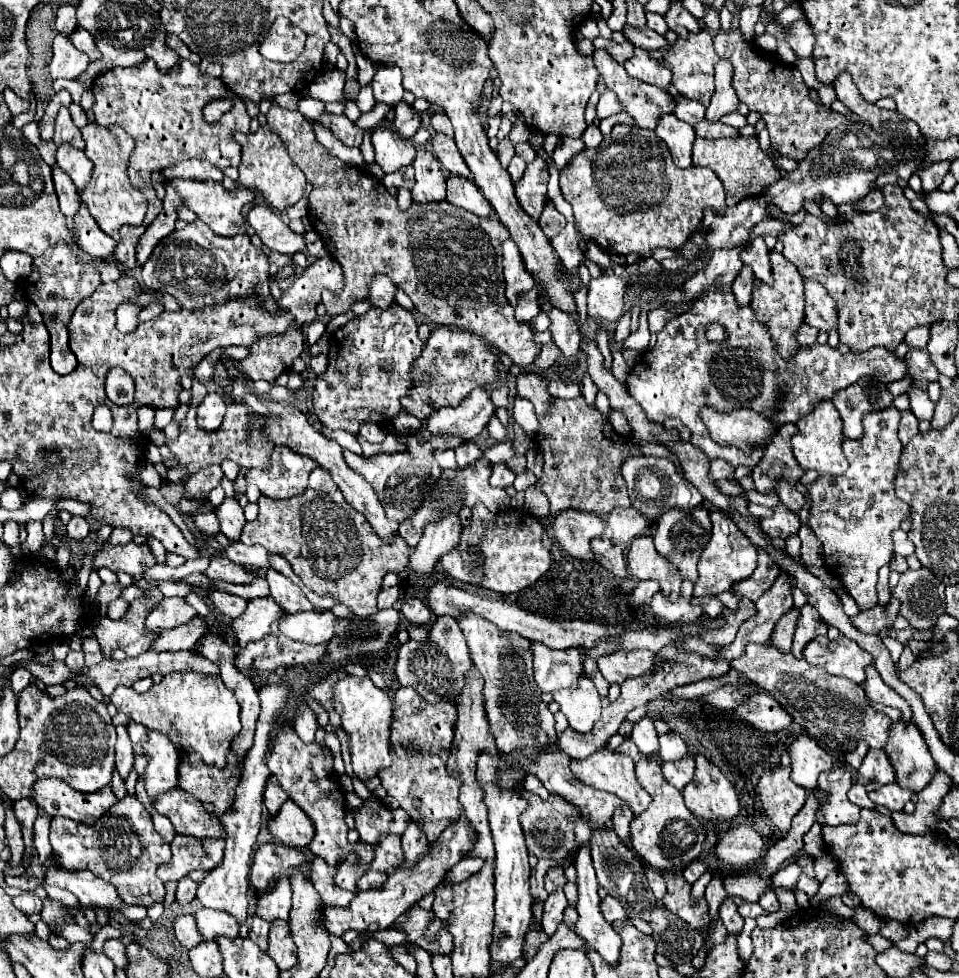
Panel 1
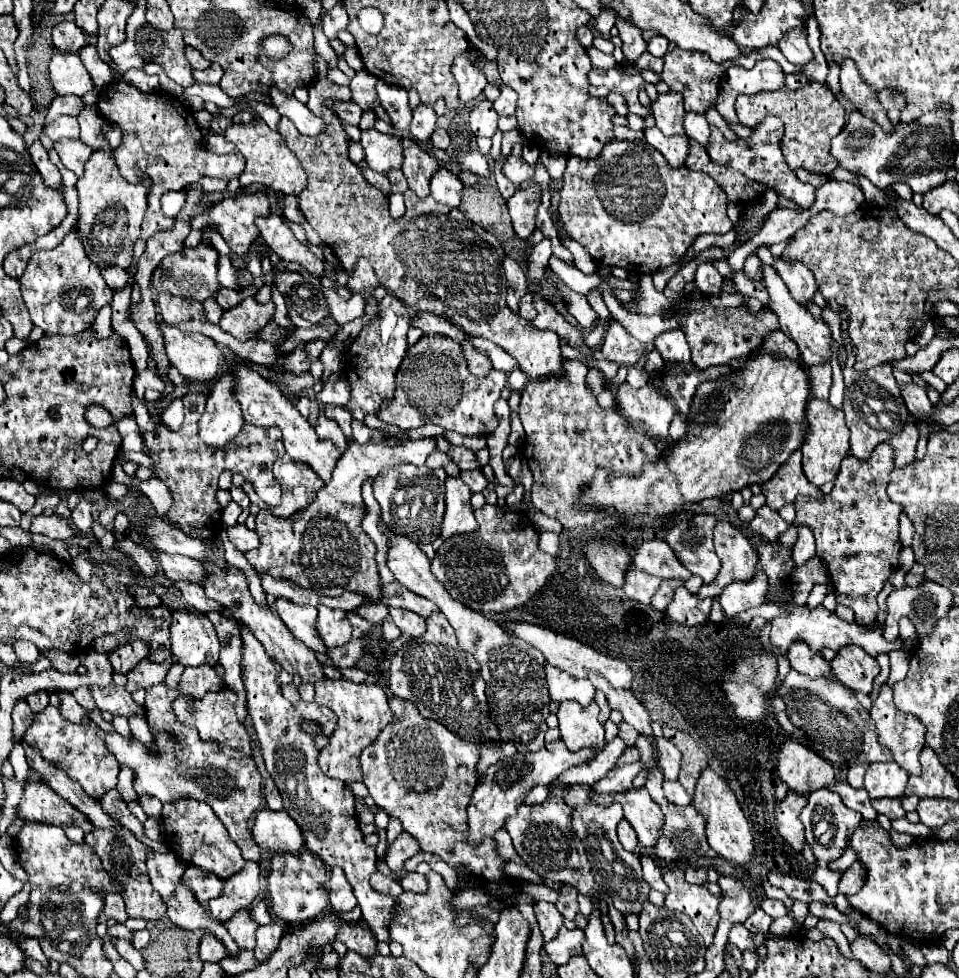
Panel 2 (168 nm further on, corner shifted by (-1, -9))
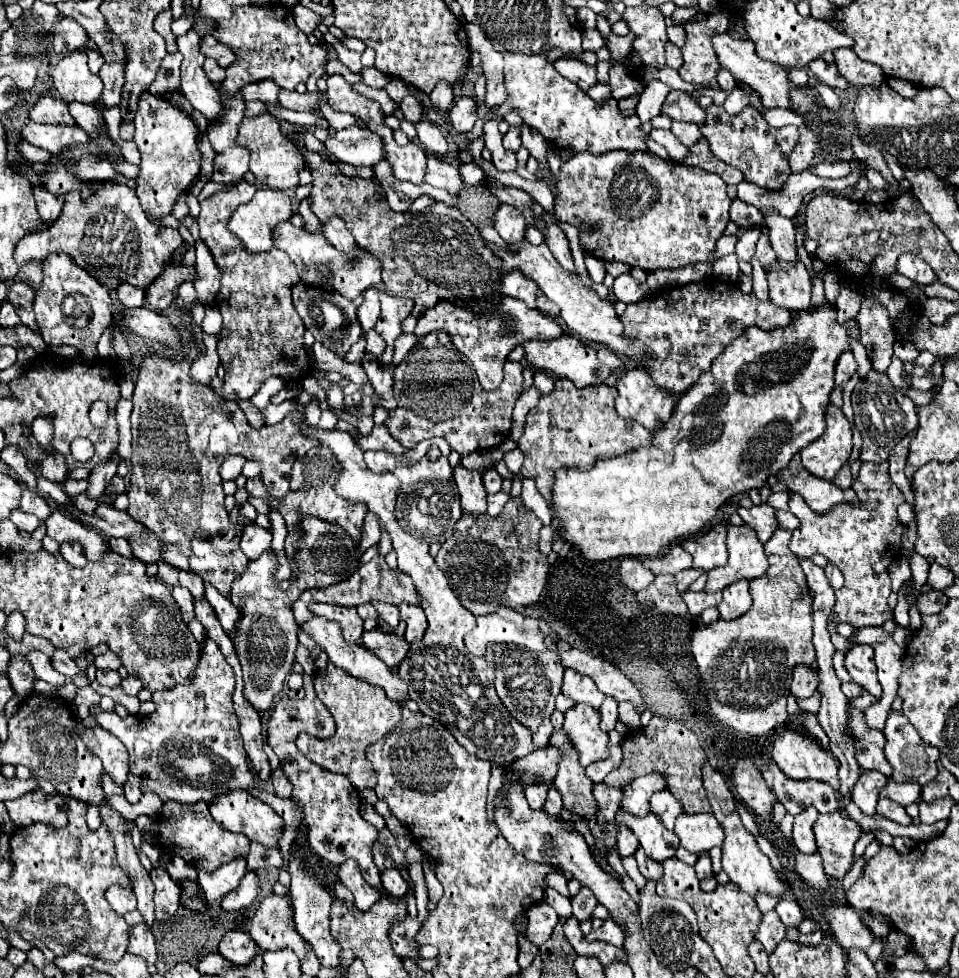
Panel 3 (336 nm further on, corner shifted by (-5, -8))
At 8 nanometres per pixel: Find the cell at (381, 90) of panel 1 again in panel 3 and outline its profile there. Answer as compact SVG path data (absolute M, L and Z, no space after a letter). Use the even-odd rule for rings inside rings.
M404 97L404 101L400 103L400 109L404 113L404 119L410 123L418 123L422 119L422 111L420 111L418 101L414 97Z

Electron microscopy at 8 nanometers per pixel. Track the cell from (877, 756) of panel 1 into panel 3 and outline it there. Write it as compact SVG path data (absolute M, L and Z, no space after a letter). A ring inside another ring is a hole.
M888 777L888 783L880 789L880 797L888 797L906 807L914 801L920 801L920 785L916 785L912 781L896 783L892 777Z

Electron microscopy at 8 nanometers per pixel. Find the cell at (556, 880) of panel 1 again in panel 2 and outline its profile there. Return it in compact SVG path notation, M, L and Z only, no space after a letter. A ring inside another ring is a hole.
M564 884L558 892L560 892L560 900L556 902L556 908L562 912L564 918L574 920L576 914L578 914L578 898L576 898L578 890L568 886L568 884Z

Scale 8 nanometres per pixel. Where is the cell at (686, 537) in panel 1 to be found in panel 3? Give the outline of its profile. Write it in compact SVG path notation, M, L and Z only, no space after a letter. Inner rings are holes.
M714 525L706 533L684 539L680 545L694 557L694 569L716 569L726 565L726 525Z

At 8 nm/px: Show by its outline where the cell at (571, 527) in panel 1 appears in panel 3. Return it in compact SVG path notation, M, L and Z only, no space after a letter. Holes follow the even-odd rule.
M626 557L620 561L620 579L630 591L640 591L652 583L652 571L648 571L640 559Z

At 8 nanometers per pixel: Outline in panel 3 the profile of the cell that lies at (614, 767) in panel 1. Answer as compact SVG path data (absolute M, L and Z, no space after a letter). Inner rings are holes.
M624 809L616 811L616 823L628 825L634 835L640 841L640 847L648 853L648 857L656 861L664 861L668 857L674 857L678 849L676 835L664 827L660 817L656 813L646 813L644 817L636 817L632 813L626 813Z

